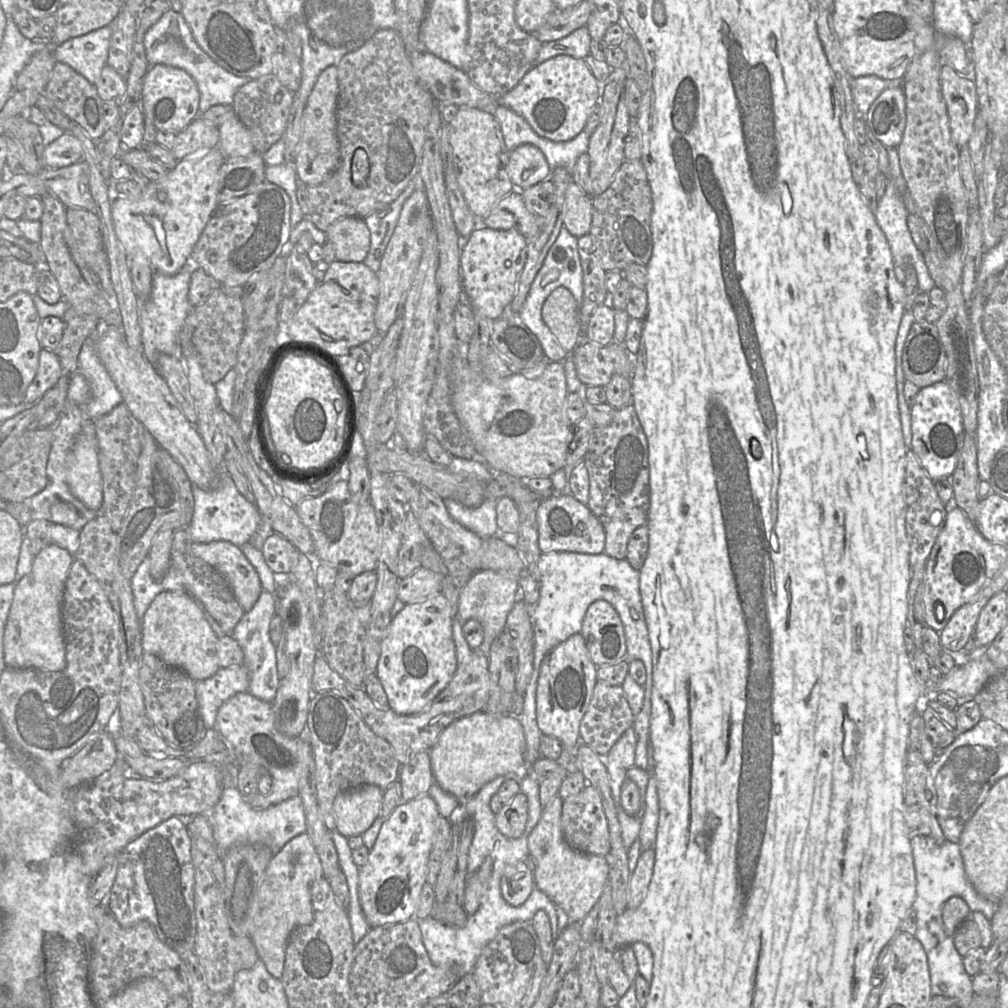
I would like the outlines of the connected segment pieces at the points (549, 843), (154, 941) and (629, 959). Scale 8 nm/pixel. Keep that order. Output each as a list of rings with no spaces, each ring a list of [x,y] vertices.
[[[556,795],[543,807],[541,817],[529,835],[528,848],[535,860],[535,887],[562,908],[571,922],[581,923],[598,904],[608,884],[608,862],[605,856],[578,852],[566,842],[561,830],[563,803],[564,799]]]
[[[108,911],[108,913],[99,919],[98,933],[93,941],[89,992],[95,995],[98,1004],[100,1004],[119,993],[129,984],[145,977],[155,978],[160,981],[170,997],[189,997],[190,983],[185,962],[177,952],[159,940],[151,924],[142,921],[131,928],[123,928]]]
[[[631,946],[616,948],[608,971],[608,982],[622,997],[638,975],[638,963]]]

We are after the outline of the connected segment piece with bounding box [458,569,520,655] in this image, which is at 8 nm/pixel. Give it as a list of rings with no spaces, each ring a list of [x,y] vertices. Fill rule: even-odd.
[[[485,569],[476,571],[461,590],[458,604],[458,616],[462,622],[469,619],[478,620],[484,629],[483,651],[488,655],[488,648],[498,638],[505,627],[507,616],[519,599],[520,585],[517,576],[503,574]]]

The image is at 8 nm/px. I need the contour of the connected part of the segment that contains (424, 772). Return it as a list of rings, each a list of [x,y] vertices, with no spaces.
[[[420,751],[400,767],[400,799],[408,802],[428,794],[434,782],[429,751]]]

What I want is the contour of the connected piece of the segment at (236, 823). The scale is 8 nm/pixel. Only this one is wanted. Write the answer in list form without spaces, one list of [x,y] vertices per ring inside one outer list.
[[[235,763],[223,765],[223,792],[220,800],[209,812],[213,840],[220,853],[242,845],[266,845],[273,853],[280,851],[291,839],[306,832],[306,816],[299,795],[266,809],[252,808],[236,788],[238,766]]]

